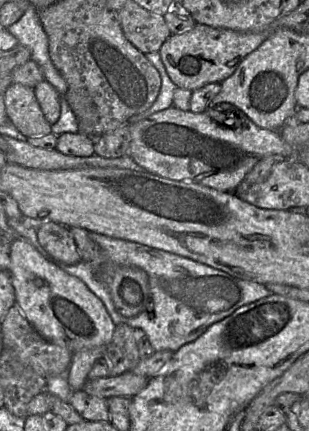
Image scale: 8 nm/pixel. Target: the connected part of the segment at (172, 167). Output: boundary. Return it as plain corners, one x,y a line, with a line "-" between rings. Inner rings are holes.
173,105
157,111
145,119
130,124
131,140
127,155
150,173
172,180
198,183
223,192
234,192
246,174
260,160
268,156
277,158
292,156
291,146
283,140
279,131
258,127
239,110
230,110
230,112
216,110
216,113
221,113
218,114
222,123
220,125
206,112
194,113
190,110
181,110

